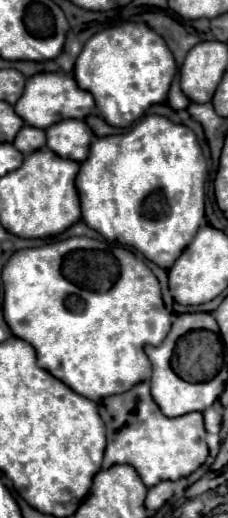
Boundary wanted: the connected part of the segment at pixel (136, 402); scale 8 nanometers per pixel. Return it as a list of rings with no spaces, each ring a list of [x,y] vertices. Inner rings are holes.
[[[138,383],[126,393],[106,397],[100,401],[100,417],[106,425],[108,445],[104,453],[102,469],[116,463],[132,465],[146,487],[154,487],[160,481],[176,481],[194,473],[208,457],[206,429],[202,413],[186,413],[176,419],[166,417],[150,397],[150,383]]]

